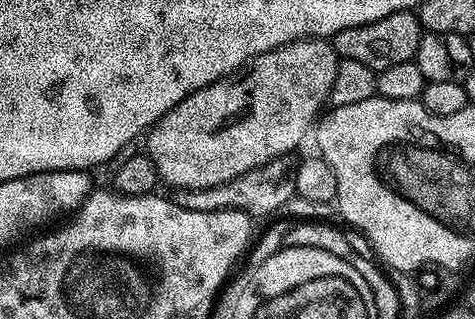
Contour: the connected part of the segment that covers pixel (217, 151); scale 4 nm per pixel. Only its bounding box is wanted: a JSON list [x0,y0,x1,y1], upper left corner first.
[145,38,339,190]

